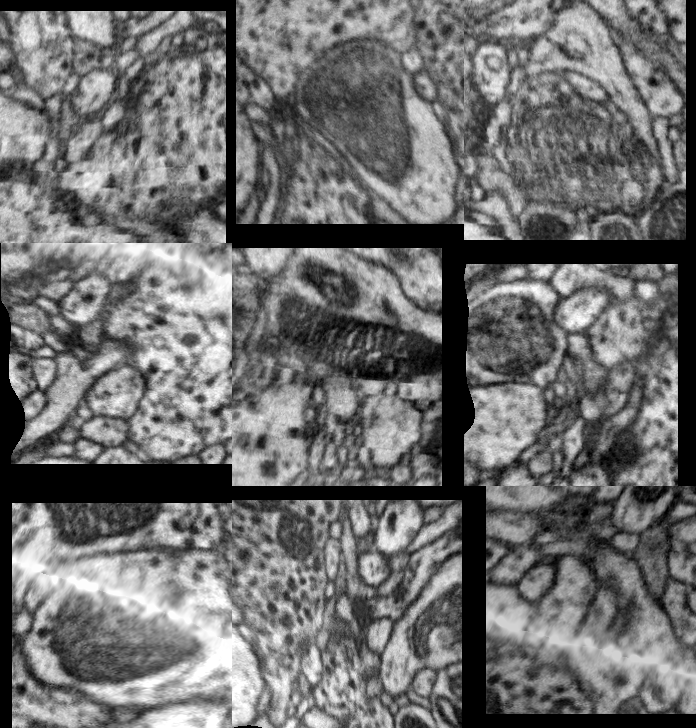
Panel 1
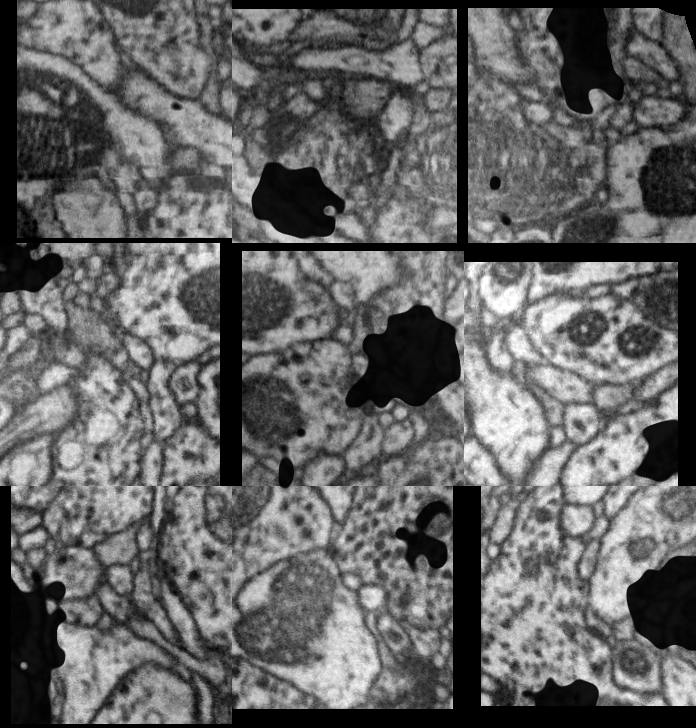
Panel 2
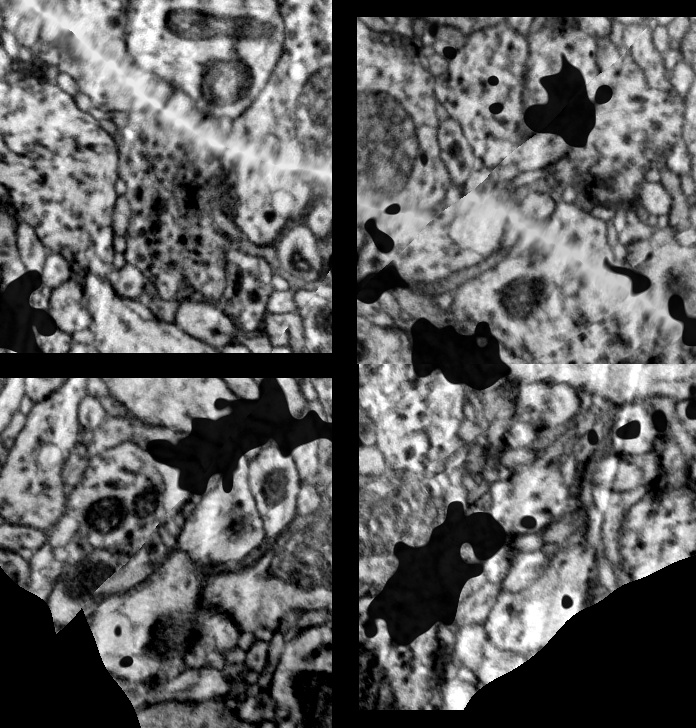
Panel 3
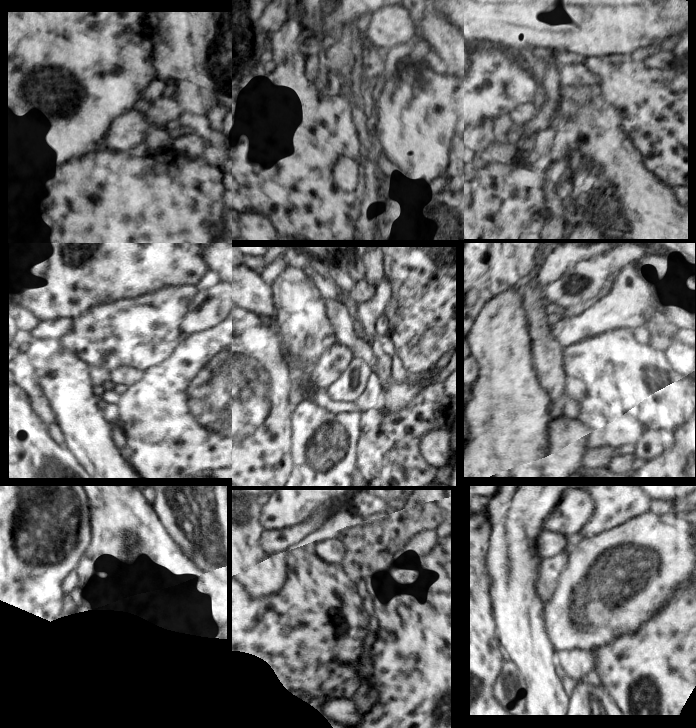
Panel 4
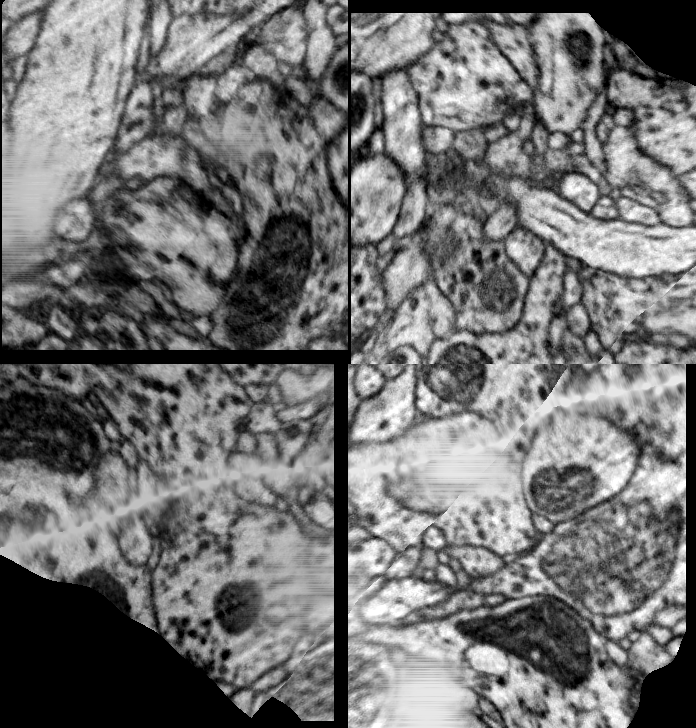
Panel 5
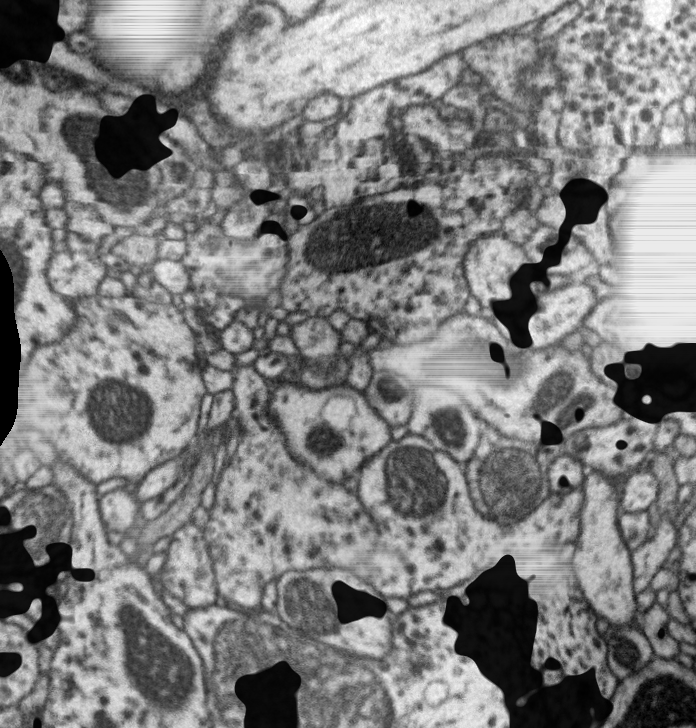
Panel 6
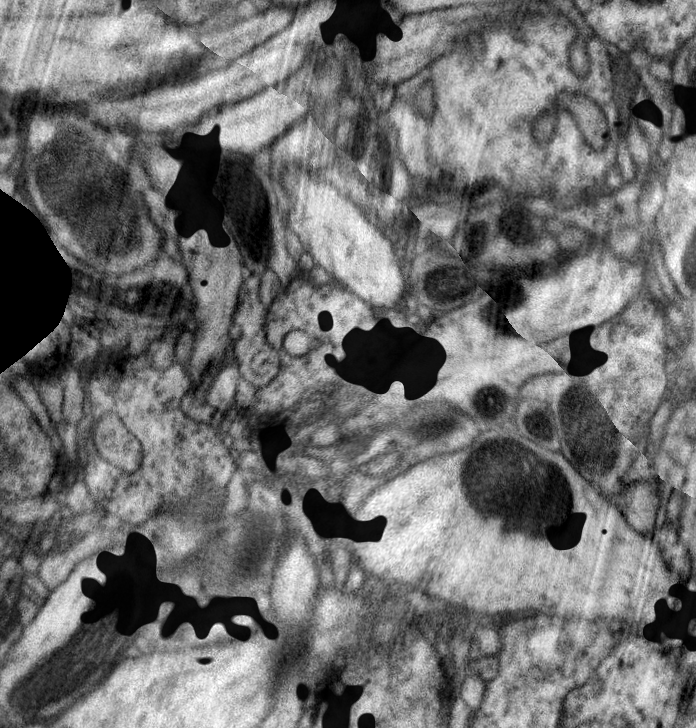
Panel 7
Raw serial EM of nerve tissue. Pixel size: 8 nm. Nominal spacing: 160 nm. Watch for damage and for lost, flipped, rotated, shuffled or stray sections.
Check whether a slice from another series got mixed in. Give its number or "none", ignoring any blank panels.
7

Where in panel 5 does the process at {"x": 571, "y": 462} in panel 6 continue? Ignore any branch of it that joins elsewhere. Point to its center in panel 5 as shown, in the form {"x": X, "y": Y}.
{"x": 524, "y": 249}

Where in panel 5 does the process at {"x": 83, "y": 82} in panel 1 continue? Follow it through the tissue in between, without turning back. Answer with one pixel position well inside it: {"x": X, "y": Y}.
{"x": 74, "y": 218}

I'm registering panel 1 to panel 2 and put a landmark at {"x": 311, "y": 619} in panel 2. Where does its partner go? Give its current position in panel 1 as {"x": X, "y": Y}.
{"x": 379, "y": 95}

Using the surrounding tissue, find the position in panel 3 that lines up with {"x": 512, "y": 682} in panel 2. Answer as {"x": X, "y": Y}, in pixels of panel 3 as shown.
{"x": 34, "y": 86}

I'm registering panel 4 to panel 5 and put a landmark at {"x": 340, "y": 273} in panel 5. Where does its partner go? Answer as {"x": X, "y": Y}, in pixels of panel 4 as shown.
{"x": 422, "y": 308}

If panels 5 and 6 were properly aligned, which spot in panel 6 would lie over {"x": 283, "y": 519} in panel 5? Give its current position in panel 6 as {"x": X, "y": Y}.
{"x": 198, "y": 396}

